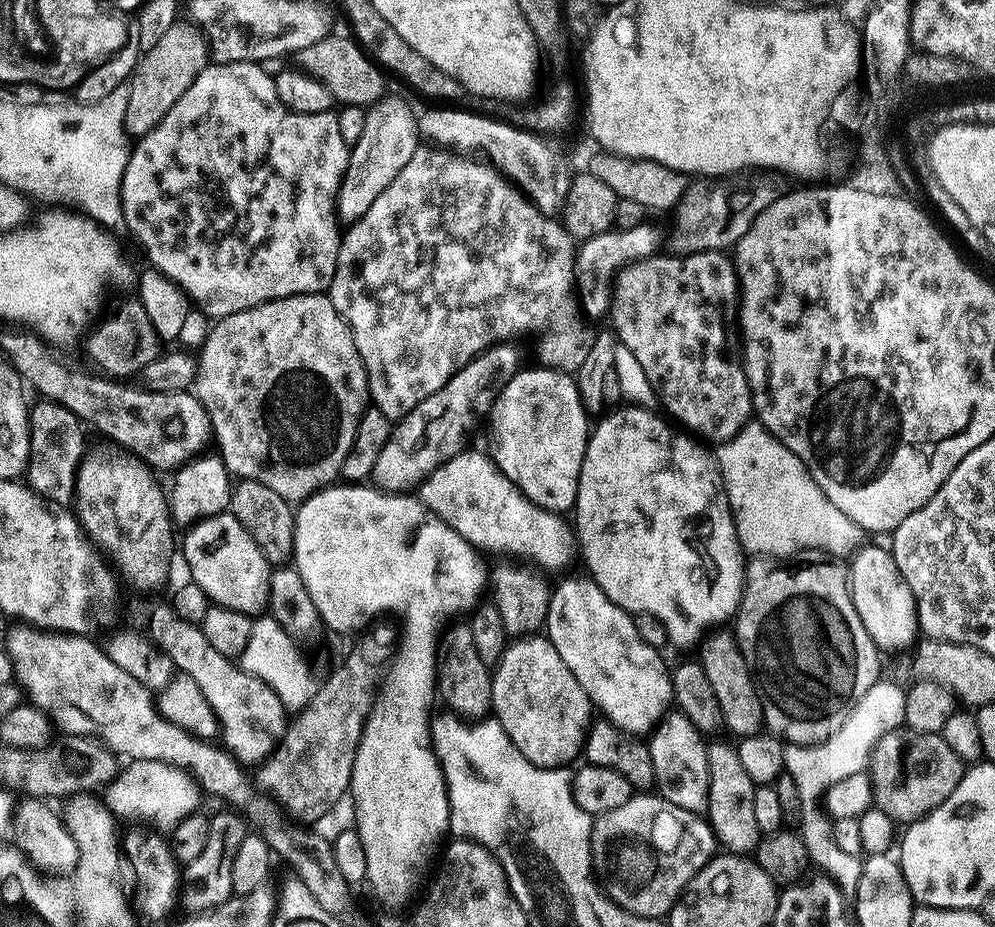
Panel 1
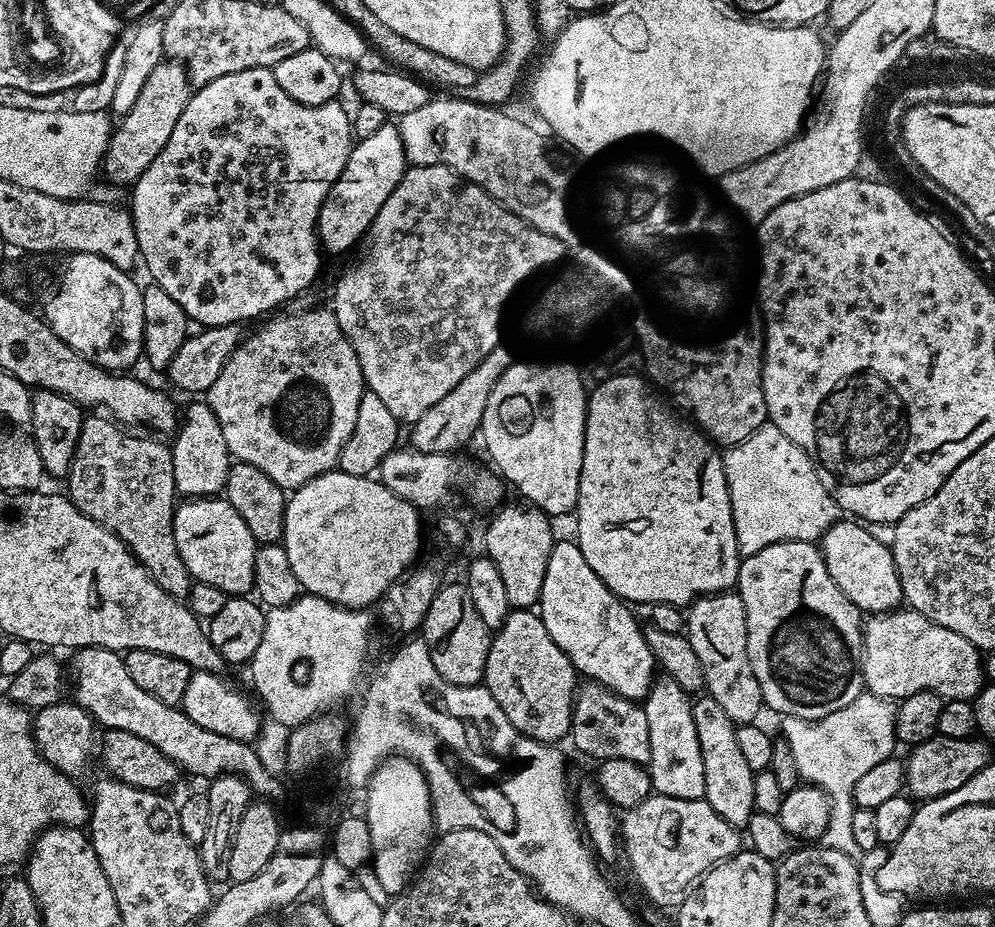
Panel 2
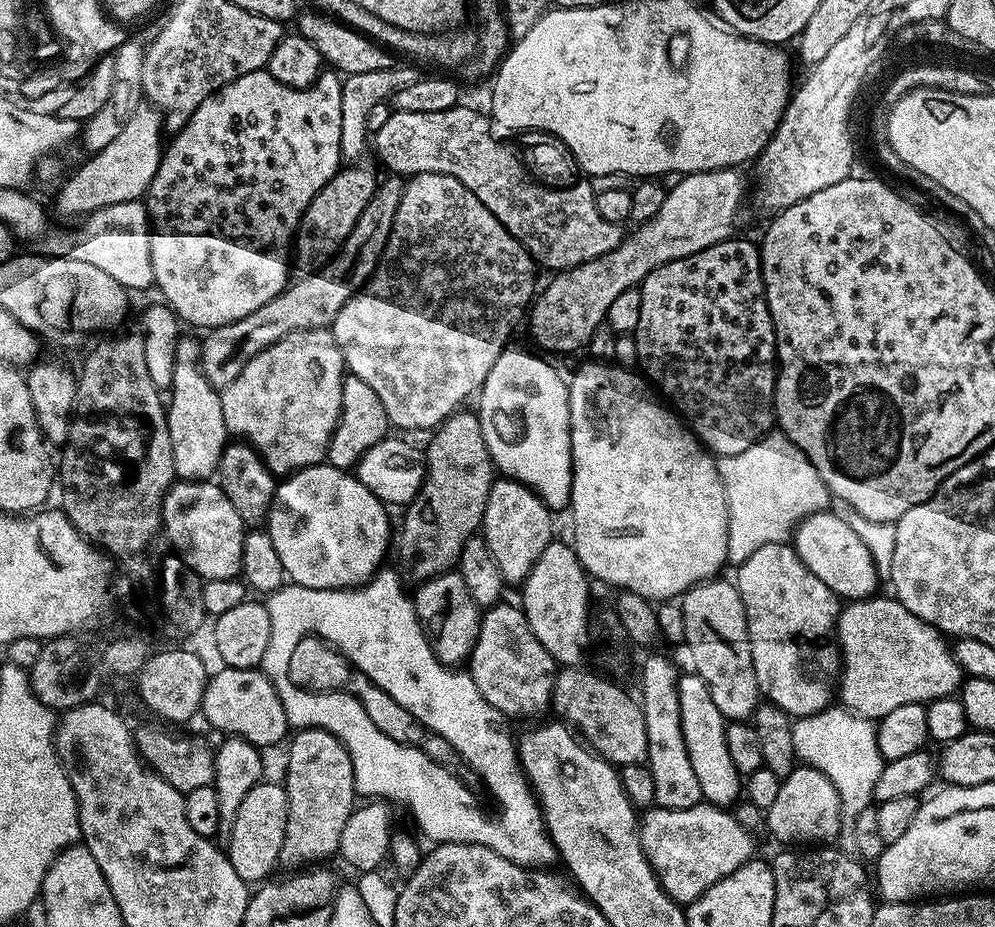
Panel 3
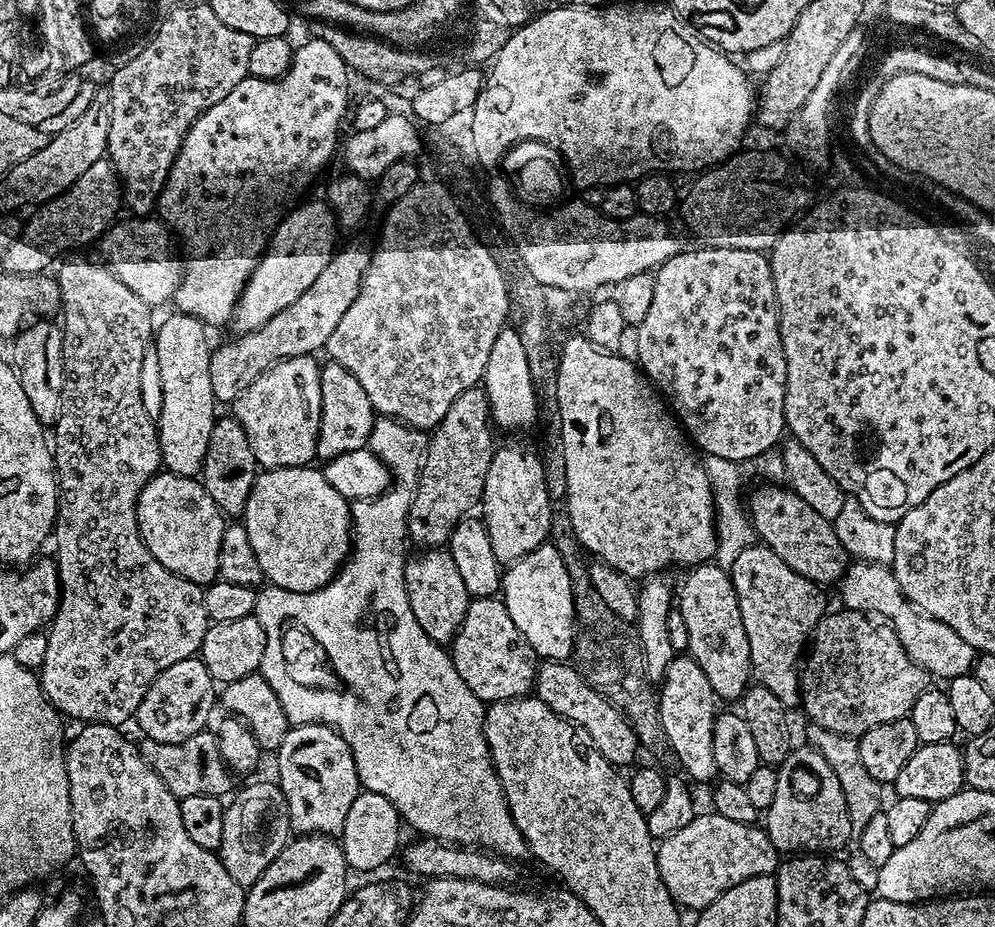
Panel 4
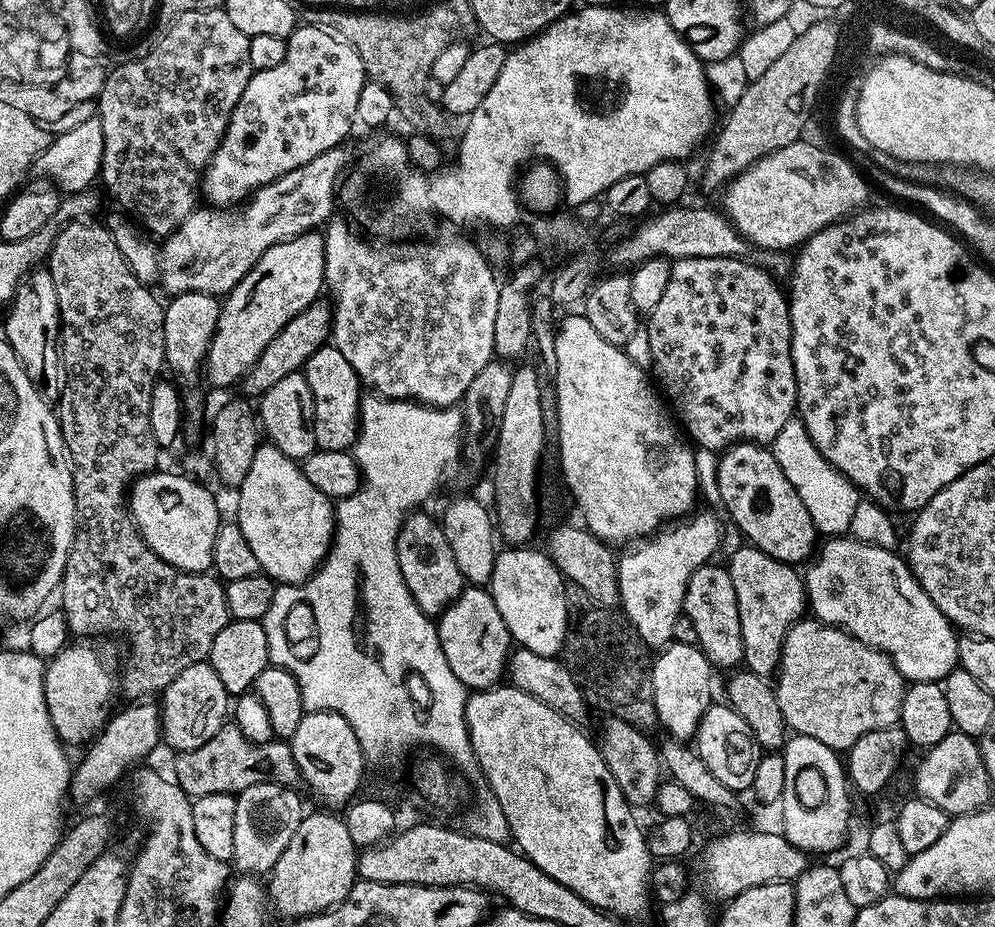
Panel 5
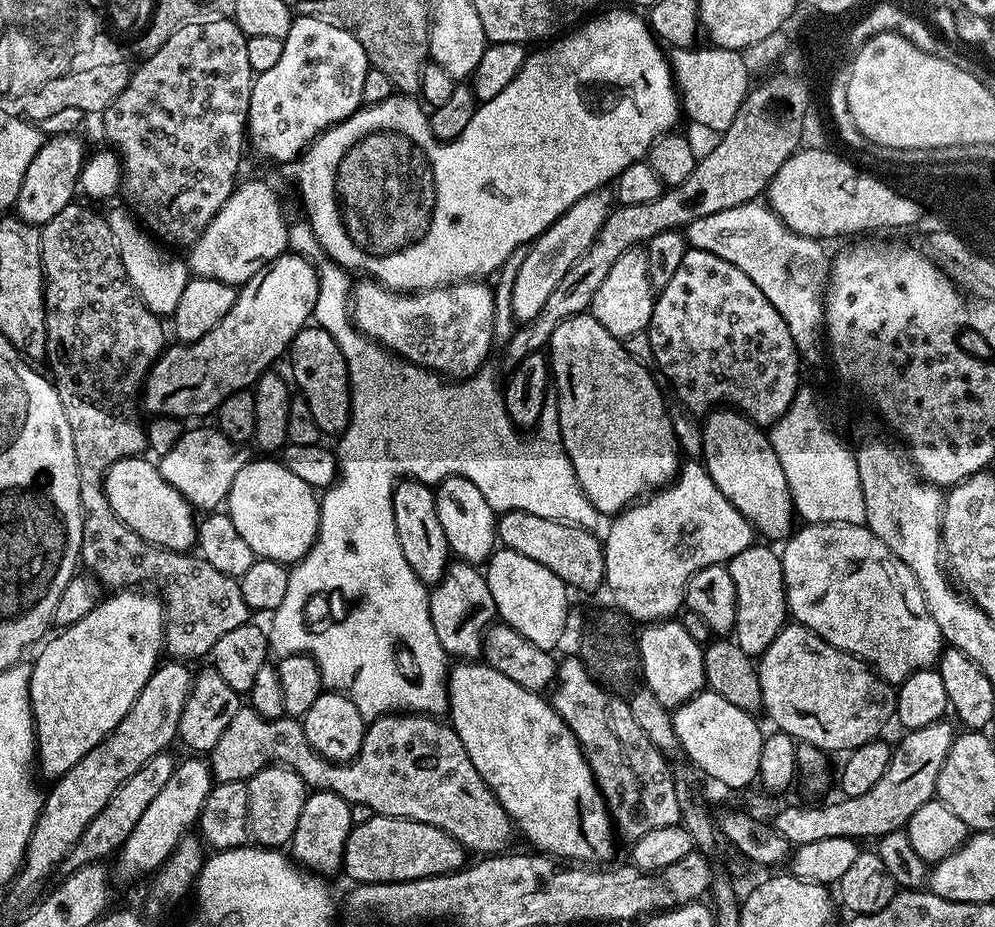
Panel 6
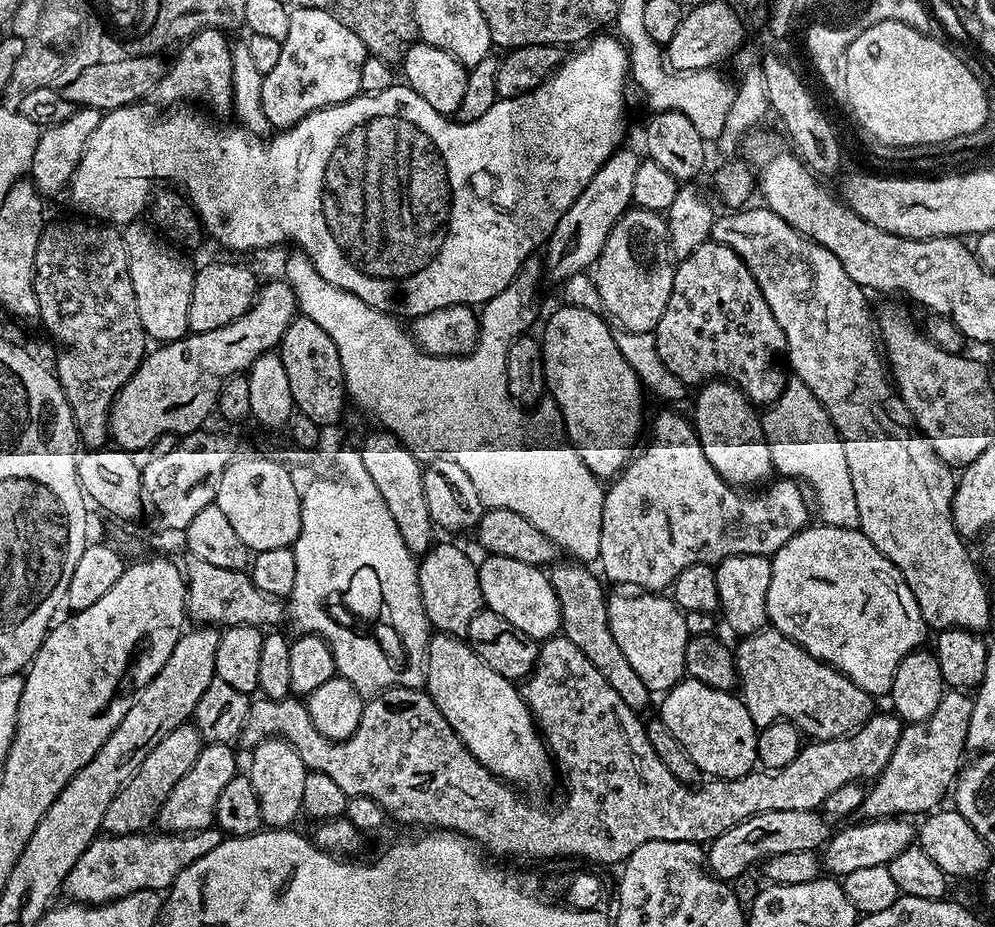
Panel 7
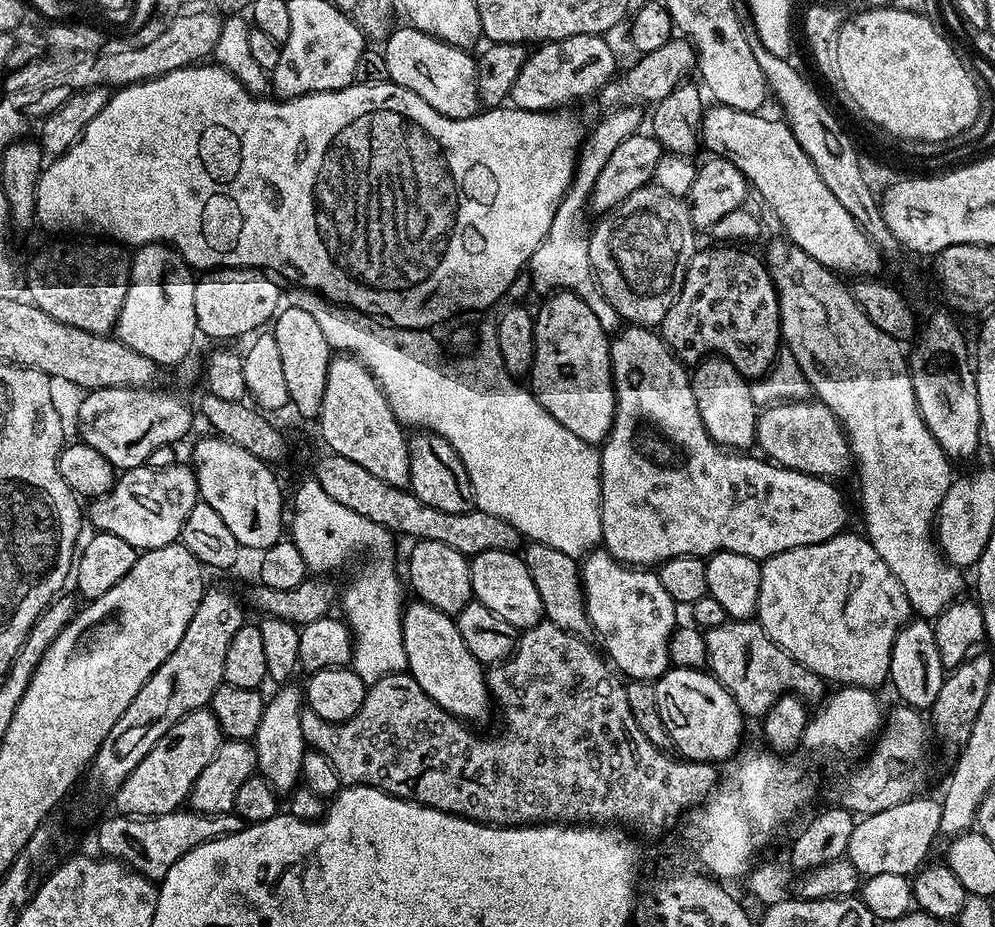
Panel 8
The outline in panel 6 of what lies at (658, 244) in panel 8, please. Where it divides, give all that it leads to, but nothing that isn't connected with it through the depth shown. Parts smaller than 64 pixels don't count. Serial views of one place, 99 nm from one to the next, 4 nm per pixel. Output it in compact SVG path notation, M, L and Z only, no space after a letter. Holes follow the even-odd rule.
M637 246L626 250L626 254L622 254L614 266L610 266L606 282L602 282L602 286L598 286L598 294L594 294L590 315L602 322L610 334L624 342L647 329L655 305L656 296L648 277L648 254L643 247Z

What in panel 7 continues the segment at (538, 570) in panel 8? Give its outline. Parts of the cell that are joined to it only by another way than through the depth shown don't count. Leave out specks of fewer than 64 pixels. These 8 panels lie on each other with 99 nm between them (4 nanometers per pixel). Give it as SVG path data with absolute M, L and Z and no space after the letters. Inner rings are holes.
M557 563L550 572L554 594L560 607L562 634L570 642L574 642L574 646L578 646L578 650L582 650L582 654L586 654L586 658L590 658L590 662L594 662L594 670L598 670L598 674L602 674L602 678L606 678L606 682L610 682L610 686L614 686L618 698L622 698L622 702L626 702L626 706L630 706L638 714L643 713L643 708L647 706L648 699L650 699L650 693L648 687L642 682L642 678L638 678L638 674L634 674L634 666L630 666L630 662L626 662L626 654L622 654L622 646L618 646L618 642L614 642L614 634L610 634L609 593L604 592L603 586L605 587L605 585L602 583L601 577L597 573L596 577L588 569L591 567L585 566L583 563L567 563Z

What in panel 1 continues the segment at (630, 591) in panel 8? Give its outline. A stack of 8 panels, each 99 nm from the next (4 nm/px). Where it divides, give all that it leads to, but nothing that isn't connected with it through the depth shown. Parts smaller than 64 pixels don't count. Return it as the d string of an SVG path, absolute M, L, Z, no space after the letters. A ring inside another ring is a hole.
M712 744L708 749L708 810L706 819L716 833L719 847L728 854L755 853L762 834L758 822L754 822L754 794L757 785L752 783L750 774L738 759L735 747L727 748L724 744Z

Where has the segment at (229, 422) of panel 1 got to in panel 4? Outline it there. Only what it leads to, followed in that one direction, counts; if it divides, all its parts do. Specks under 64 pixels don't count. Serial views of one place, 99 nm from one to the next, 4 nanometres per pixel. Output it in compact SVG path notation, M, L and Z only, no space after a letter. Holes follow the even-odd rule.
M312 356L279 360L234 402L234 418L246 430L261 469L303 468L317 459L322 386L321 365L314 361Z

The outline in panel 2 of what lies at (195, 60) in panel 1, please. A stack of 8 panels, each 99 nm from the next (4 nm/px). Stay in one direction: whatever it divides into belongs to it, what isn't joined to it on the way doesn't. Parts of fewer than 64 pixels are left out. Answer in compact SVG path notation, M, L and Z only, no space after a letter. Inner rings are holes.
M165 59L163 64L154 66L150 78L146 78L146 86L138 94L134 106L119 121L118 127L112 133L112 140L108 143L108 153L102 161L103 175L108 175L113 185L131 186L136 179L162 154L162 146L170 142L170 133L178 118L182 118L182 110L186 110L186 102L193 94L191 80L188 79L188 71L184 65L174 60Z

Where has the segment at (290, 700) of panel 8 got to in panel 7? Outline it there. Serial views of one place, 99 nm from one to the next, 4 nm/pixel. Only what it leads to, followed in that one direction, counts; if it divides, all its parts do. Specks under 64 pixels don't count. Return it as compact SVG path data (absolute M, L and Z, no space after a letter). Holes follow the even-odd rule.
M273 738L263 740L251 749L252 761L246 768L250 782L254 782L254 791L258 793L258 806L262 809L262 822L264 828L291 829L296 819L301 819L304 807L302 806L302 793L306 783L307 766L298 758L298 750L290 742Z

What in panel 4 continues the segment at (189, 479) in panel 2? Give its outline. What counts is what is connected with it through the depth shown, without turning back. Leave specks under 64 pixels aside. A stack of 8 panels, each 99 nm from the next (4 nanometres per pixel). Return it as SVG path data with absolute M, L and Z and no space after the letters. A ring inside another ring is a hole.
M179 310L173 311L173 316L164 320L164 325L154 332L154 362L161 374L161 384L164 390L164 406L158 415L158 431L160 433L160 451L162 464L169 472L178 476L199 477L203 473L212 445L212 435L218 419L218 401L214 394L214 386L210 382L210 362L214 351L214 343L208 337L209 325Z

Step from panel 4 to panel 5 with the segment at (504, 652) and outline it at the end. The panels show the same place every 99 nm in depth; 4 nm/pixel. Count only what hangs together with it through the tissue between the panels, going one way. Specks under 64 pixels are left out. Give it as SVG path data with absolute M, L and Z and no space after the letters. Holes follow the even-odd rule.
M465 587L460 597L453 600L445 612L440 613L436 633L442 654L446 654L446 662L450 662L450 670L454 670L458 682L462 682L465 688L487 690L497 687L505 679L514 641L487 587Z

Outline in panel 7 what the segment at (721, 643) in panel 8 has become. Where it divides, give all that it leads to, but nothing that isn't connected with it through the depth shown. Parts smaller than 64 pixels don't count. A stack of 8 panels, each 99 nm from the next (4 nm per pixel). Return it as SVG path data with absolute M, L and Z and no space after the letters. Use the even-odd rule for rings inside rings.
M761 630L755 636L743 637L739 643L740 645L735 645L734 648L738 692L757 729L770 726L770 722L775 720L788 720L795 728L800 729L805 737L812 740L833 740L839 736L849 736L874 715L874 700L869 696L868 689L854 686L850 678L814 658L809 652L802 650L802 646L798 646L780 632Z

